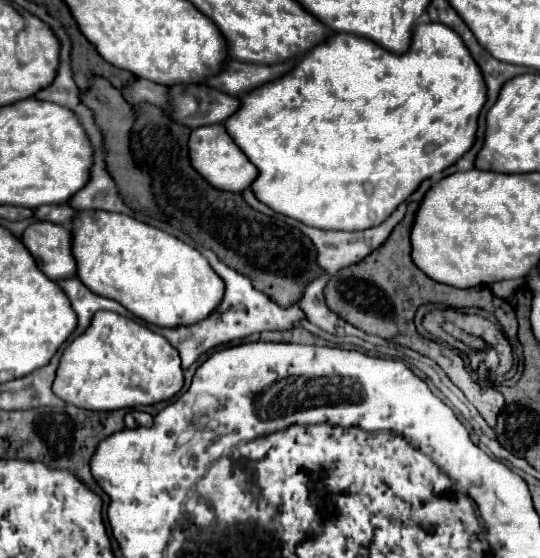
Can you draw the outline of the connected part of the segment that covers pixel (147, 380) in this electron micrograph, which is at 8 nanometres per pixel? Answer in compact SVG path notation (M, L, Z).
M98 311L90 327L62 353L54 393L82 409L110 411L152 405L174 397L184 385L180 355L160 333L114 311Z

